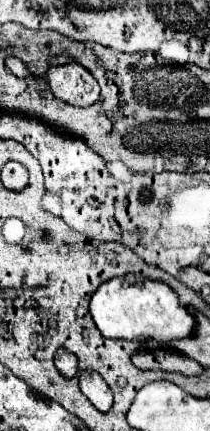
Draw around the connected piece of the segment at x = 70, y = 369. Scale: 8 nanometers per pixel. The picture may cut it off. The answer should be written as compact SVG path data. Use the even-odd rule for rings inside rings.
M59 349L57 351L57 359L59 357L63 357L63 367L59 367L59 371L65 375L65 377L73 377L75 373L77 373L77 359L75 359L75 355L71 355L71 353L67 353L65 349Z

